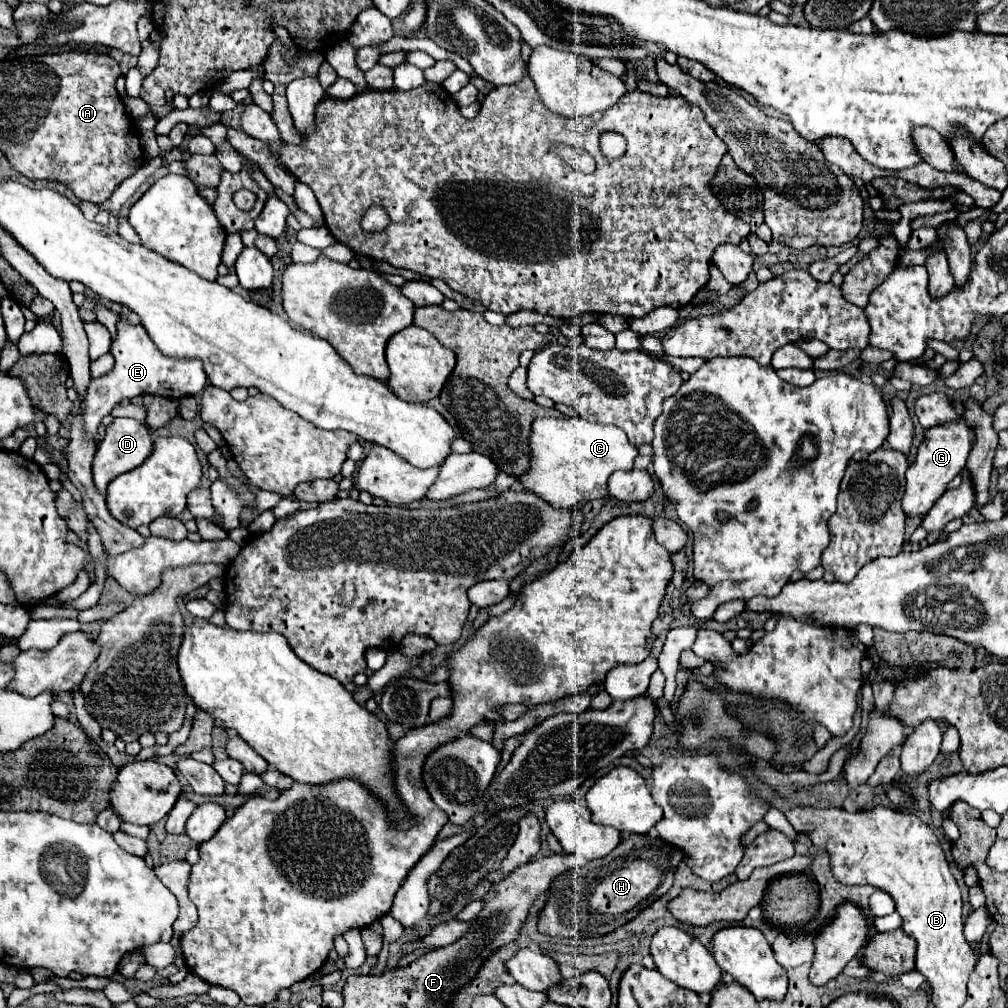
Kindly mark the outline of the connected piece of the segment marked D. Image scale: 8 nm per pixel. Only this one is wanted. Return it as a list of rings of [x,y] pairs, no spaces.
[[[115,418],[111,426],[107,426],[105,438],[99,442],[95,460],[93,460],[93,480],[101,494],[105,494],[107,484],[117,478],[123,472],[129,472],[137,466],[141,466],[149,454],[153,452],[153,432],[147,424],[131,420],[131,418]]]

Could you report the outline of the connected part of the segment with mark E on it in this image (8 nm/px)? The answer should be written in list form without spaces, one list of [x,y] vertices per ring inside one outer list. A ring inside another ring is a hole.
[[[123,314],[119,316],[119,322],[117,322],[117,336],[111,344],[111,354],[115,358],[113,370],[97,380],[91,380],[91,386],[87,392],[87,400],[85,400],[87,410],[83,418],[85,418],[85,430],[91,434],[97,434],[97,426],[101,424],[103,416],[111,414],[111,408],[119,404],[123,398],[157,394],[157,396],[171,396],[179,400],[183,396],[199,394],[203,386],[207,384],[203,362],[199,358],[165,356],[161,350],[157,350],[157,346],[153,344],[145,328],[141,324],[133,326]]]

